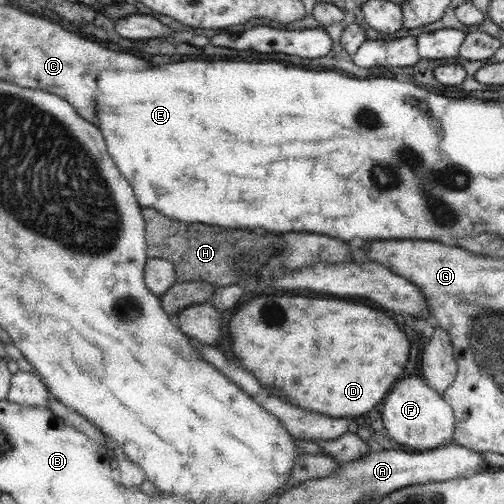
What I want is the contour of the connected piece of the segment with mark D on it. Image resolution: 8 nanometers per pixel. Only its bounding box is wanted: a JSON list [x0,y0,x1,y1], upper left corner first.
[228,296,410,417]

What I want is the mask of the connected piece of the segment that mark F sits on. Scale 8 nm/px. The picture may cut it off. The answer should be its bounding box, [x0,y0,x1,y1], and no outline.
[380,378,455,452]

